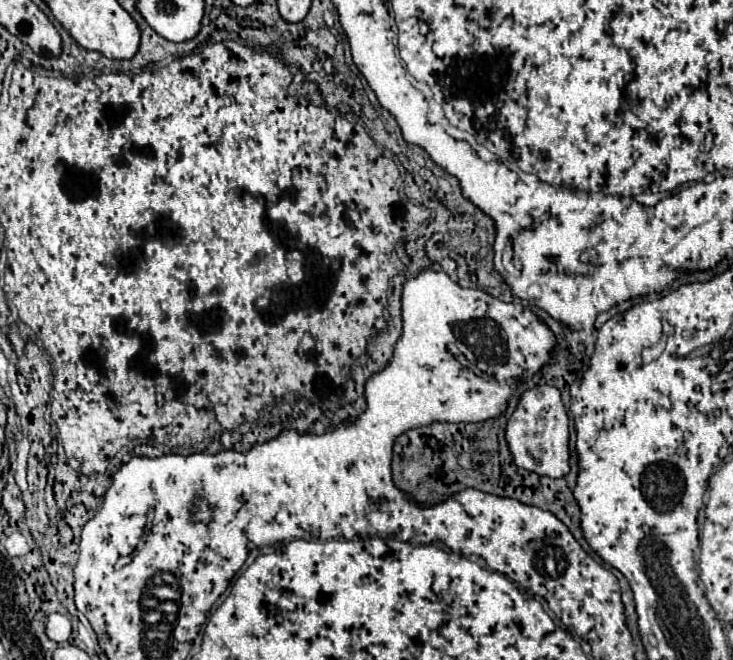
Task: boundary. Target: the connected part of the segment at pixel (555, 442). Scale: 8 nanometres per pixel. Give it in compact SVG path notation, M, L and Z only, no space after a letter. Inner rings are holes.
M535 385L527 389L517 409L507 421L505 439L509 445L509 451L515 459L517 467L529 469L539 473L541 477L547 476L553 479L565 477L569 473L569 417L561 393L553 385Z

